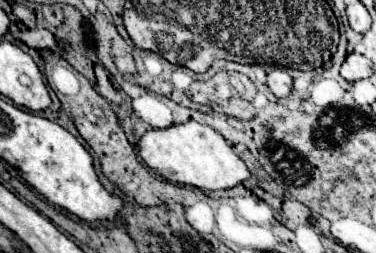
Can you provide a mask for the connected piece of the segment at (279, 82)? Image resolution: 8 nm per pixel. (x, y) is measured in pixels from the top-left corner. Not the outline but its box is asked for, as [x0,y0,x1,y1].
[266,67,292,97]

